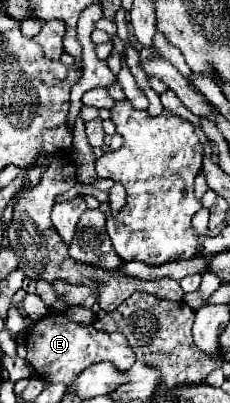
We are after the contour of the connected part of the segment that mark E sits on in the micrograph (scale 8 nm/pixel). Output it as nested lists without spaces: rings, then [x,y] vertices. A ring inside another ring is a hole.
[[[49,314],[35,322],[27,332],[25,346],[27,362],[33,366],[37,376],[41,376],[47,384],[53,382],[69,384],[75,374],[97,362],[111,362],[119,372],[125,372],[135,362],[135,354],[129,348],[123,334],[107,334],[87,324],[67,322],[63,320],[63,314]]]

